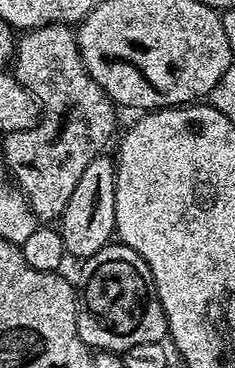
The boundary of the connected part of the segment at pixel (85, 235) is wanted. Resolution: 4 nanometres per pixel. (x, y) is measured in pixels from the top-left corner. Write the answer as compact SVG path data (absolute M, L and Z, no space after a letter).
M101 154L86 166L66 210L58 217L65 253L77 262L89 260L98 250L113 243L116 236L116 161L111 155Z

